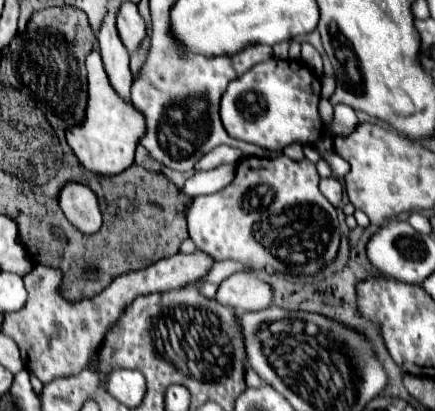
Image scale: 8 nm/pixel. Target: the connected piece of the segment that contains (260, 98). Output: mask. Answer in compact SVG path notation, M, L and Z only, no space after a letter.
M271 58L231 80L221 98L221 120L231 138L239 138L267 150L283 150L293 142L313 146L321 138L321 132L325 132L319 116L319 98L321 80L311 68L297 60L287 62Z

